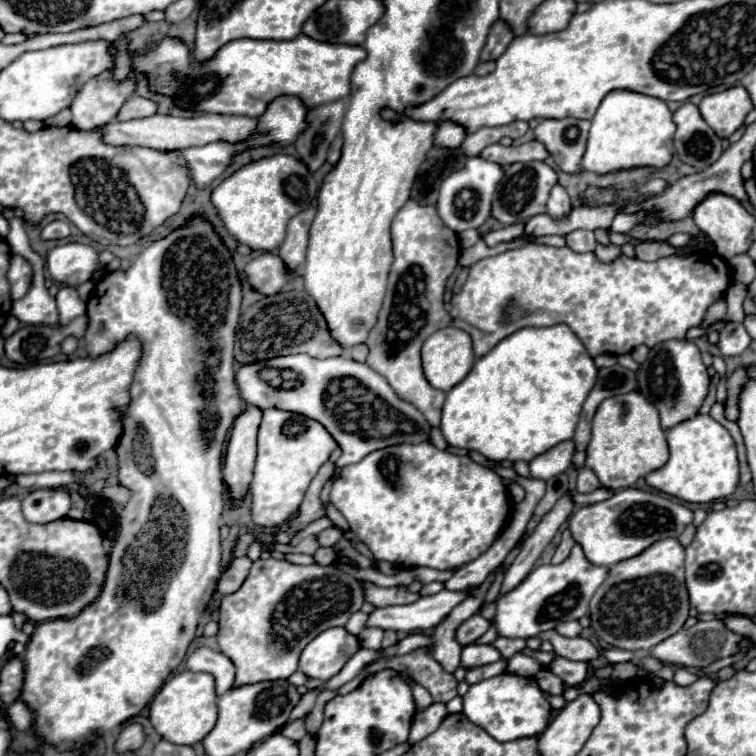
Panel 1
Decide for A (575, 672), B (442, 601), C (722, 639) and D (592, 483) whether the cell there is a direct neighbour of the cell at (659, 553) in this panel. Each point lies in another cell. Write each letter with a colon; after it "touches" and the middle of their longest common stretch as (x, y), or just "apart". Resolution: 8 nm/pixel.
A: apart
B: apart
C: touches (664, 639)
D: apart

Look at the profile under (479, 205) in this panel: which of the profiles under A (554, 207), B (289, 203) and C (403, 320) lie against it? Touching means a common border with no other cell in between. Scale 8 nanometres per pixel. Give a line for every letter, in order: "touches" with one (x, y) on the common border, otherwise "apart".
A: apart
B: apart
C: touches (444, 223)

